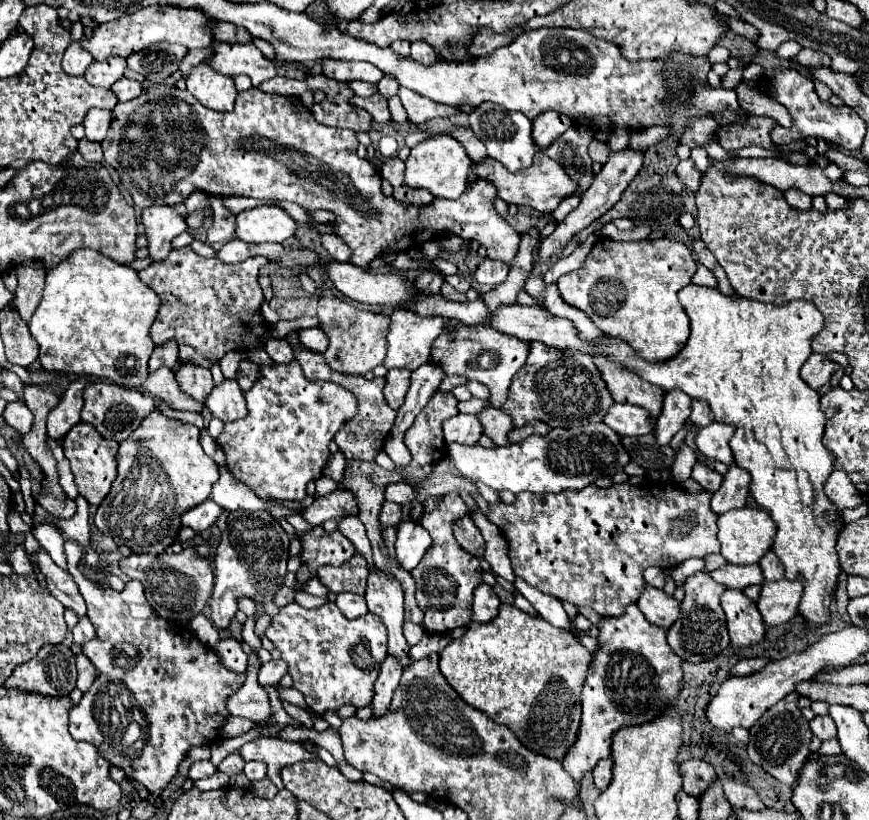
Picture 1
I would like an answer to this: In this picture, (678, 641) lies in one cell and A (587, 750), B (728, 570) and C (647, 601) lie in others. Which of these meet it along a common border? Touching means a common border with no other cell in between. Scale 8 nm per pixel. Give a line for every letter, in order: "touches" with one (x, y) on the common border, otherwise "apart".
A: touches (671, 647)
B: touches (717, 582)
C: touches (677, 617)

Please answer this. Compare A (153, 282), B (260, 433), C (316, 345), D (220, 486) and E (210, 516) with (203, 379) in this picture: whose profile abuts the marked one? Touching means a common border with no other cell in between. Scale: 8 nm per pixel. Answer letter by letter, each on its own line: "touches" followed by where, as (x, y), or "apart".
A: touches (196, 365)
B: apart
C: apart
D: apart
E: apart

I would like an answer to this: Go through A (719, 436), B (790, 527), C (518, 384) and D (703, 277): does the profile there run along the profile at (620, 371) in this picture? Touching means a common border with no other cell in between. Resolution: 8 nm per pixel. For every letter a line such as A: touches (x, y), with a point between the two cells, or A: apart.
A: apart
B: touches (630, 368)
C: touches (602, 378)
D: apart

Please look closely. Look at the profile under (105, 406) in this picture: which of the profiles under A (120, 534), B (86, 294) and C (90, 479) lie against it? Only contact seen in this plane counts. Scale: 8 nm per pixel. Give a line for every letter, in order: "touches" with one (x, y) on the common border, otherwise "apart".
A: touches (137, 426)
B: touches (114, 383)
C: touches (99, 432)

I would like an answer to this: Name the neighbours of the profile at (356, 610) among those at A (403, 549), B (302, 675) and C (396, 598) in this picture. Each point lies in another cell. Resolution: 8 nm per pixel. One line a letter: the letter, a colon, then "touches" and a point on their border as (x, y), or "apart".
A: apart
B: touches (346, 616)
C: touches (366, 603)

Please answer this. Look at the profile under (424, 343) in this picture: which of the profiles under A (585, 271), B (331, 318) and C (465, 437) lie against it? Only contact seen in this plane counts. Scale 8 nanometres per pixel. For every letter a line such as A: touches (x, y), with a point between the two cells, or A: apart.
A: apart
B: touches (385, 340)
C: apart

